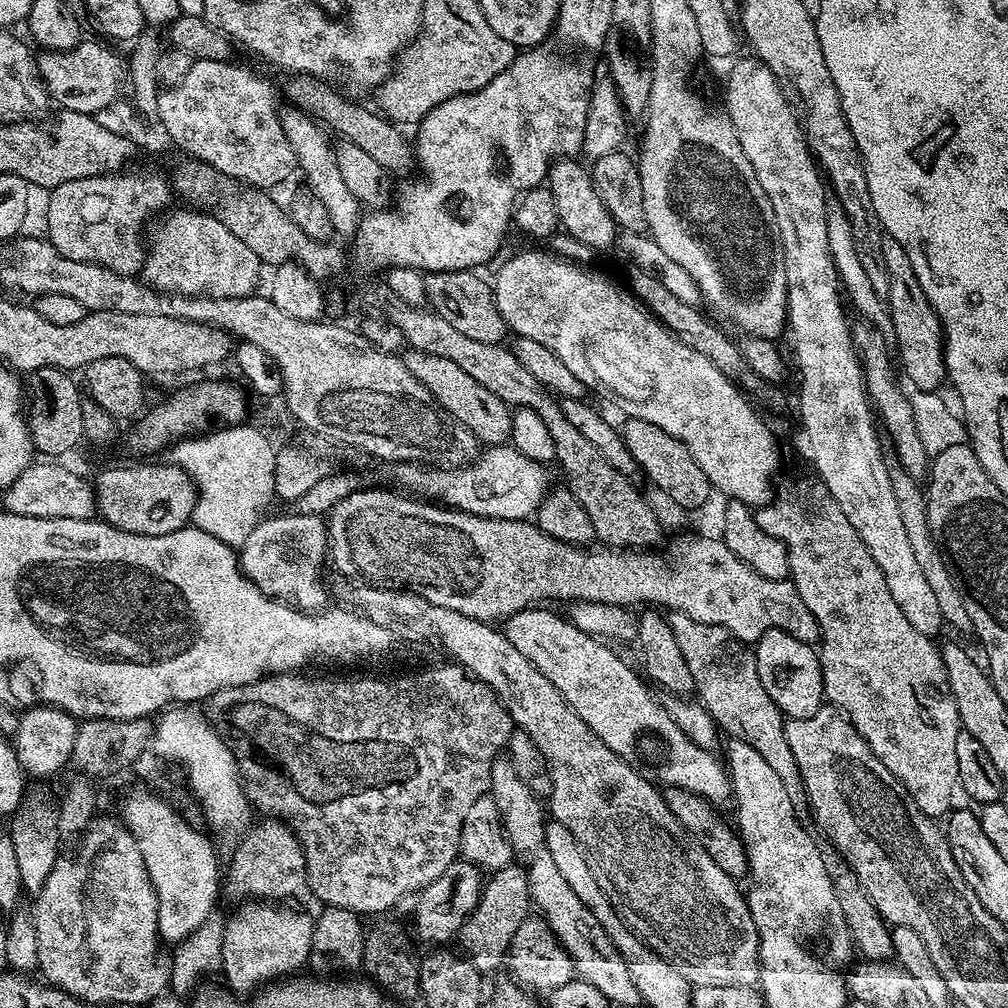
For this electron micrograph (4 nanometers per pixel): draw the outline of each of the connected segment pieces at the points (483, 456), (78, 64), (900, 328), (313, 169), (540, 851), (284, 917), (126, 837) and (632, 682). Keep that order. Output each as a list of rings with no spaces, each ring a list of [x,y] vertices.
[[[489,445],[471,464],[463,468],[443,469],[410,463],[391,467],[393,478],[423,497],[440,501],[449,509],[466,512],[471,516],[492,517],[495,520],[525,520],[535,515],[541,502],[551,491],[552,485],[542,474],[541,465],[513,447]]]
[[[81,39],[78,46],[69,52],[41,51],[36,56],[36,69],[53,101],[60,103],[65,112],[81,112],[95,116],[97,112],[113,107],[117,103],[116,95],[120,87],[126,84],[126,60],[120,57],[107,43],[99,44],[96,40]]]
[[[884,234],[880,237],[882,258],[886,258],[888,271],[888,295],[886,307],[892,318],[892,336],[894,352],[900,355],[900,364],[908,375],[913,389],[935,392],[946,380],[944,371],[944,329],[940,315],[930,306],[926,294],[922,294],[922,286],[918,286],[918,278],[914,274],[914,266],[910,266],[910,258],[906,258],[906,250],[894,242],[894,238]]]
[[[288,108],[281,113],[283,133],[295,154],[299,171],[306,176],[307,189],[324,204],[333,224],[333,233],[351,239],[359,228],[362,219],[362,205],[345,185],[335,162],[331,143],[328,144],[319,123],[299,109]]]
[[[500,758],[492,764],[489,793],[495,800],[502,821],[506,841],[513,855],[522,853],[521,865],[526,869],[530,899],[564,949],[576,968],[577,975],[598,988],[609,1003],[620,1006],[640,1004],[642,997],[637,990],[624,956],[614,946],[611,938],[601,928],[590,911],[559,873],[554,858],[545,842],[546,810],[539,797],[529,789],[514,770],[511,761]]]
[[[247,901],[237,908],[225,921],[221,946],[222,976],[233,993],[251,993],[260,985],[289,977],[307,965],[315,928],[311,915],[290,912],[286,909],[289,907],[259,901]]]
[[[100,818],[93,819],[88,825],[87,831],[79,837],[78,845],[80,849],[76,852],[76,857],[72,861],[68,861],[67,858],[61,858],[56,861],[54,870],[50,870],[50,878],[46,878],[46,886],[42,886],[42,890],[34,897],[34,904],[36,904],[36,913],[34,912],[34,919],[36,922],[36,937],[38,938],[38,968],[42,973],[44,971],[43,979],[47,981],[49,985],[55,986],[68,992],[71,996],[76,997],[78,1000],[84,1001],[85,1005],[92,1006],[92,1004],[148,1004],[151,1000],[156,1000],[163,994],[164,990],[169,987],[169,965],[160,961],[160,956],[156,953],[156,944],[158,945],[158,937],[160,931],[158,930],[158,898],[156,897],[156,887],[150,882],[150,874],[146,870],[146,862],[142,858],[142,850],[136,845],[136,839],[132,837],[131,832],[119,819],[116,820],[100,820]]]
[[[529,606],[516,612],[503,621],[502,631],[558,689],[574,714],[637,772],[657,785],[690,790],[716,806],[731,797],[732,781],[725,765],[680,729],[667,707],[652,697],[645,677],[639,671],[636,673],[614,649],[607,648],[612,646],[603,639],[583,632],[563,615],[547,612],[544,606]]]

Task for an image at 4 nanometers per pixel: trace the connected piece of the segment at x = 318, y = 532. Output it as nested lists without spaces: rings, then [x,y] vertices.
[[[269,515],[260,521],[250,533],[246,543],[248,560],[252,569],[246,575],[252,583],[263,589],[265,595],[273,600],[291,604],[301,610],[316,610],[321,607],[326,596],[326,588],[316,584],[320,580],[320,571],[326,564],[326,553],[329,551],[326,524],[319,515],[290,515],[288,520],[288,540],[284,544],[285,552],[280,552],[280,520]]]

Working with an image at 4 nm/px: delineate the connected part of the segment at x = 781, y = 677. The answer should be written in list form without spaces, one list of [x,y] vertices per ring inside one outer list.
[[[775,628],[766,630],[766,634],[762,634],[762,638],[755,641],[754,651],[758,678],[766,694],[770,694],[772,701],[788,720],[810,718],[820,712],[825,703],[820,653],[809,641],[799,640],[789,632]]]

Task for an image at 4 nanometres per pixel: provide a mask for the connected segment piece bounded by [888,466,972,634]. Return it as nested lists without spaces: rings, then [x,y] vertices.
[[[899,466],[889,467],[890,486],[894,490],[894,498],[898,501],[898,515],[902,517],[902,527],[906,530],[910,547],[914,550],[914,558],[918,562],[918,567],[922,570],[922,575],[926,577],[926,582],[930,582],[930,590],[934,593],[934,599],[938,602],[938,610],[942,610],[942,618],[947,627],[957,628],[966,634],[972,632],[970,614],[966,611],[965,604],[962,603],[962,594],[958,591],[958,586],[934,542],[934,534],[930,530],[928,521],[928,502],[926,492],[918,485],[917,477],[911,476],[905,468]]]

